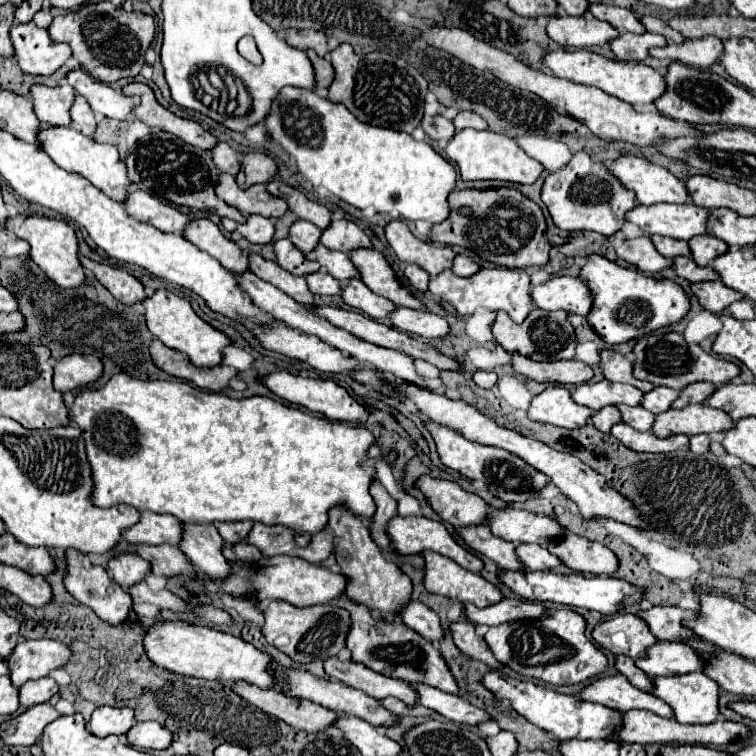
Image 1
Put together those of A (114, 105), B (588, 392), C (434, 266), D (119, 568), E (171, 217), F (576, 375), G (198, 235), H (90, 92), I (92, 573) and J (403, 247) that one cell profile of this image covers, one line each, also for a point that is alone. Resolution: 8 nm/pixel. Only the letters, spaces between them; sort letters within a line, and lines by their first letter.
A H
B
C J
D
E
F
G
I

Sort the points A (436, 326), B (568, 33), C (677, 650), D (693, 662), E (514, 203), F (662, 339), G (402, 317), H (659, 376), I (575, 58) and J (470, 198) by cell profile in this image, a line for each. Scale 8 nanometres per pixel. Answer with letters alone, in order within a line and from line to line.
A G
B
C D
E J
F H
I

